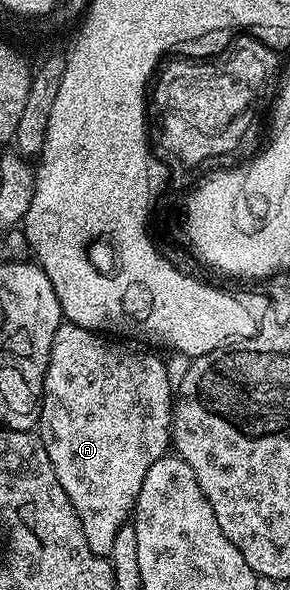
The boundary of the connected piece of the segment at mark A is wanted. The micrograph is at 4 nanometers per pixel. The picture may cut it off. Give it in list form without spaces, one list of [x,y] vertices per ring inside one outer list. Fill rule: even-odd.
[[[63,321],[52,340],[36,430],[48,452],[48,460],[52,460],[52,468],[56,468],[56,480],[60,480],[60,488],[64,488],[68,500],[72,500],[72,508],[76,508],[78,518],[86,512],[86,494],[100,490],[102,500],[102,484],[108,484],[108,472],[116,472],[116,458],[120,458],[120,454],[162,456],[171,449],[176,394],[168,380],[165,361],[149,352],[154,353],[146,348],[111,340],[68,321]]]

